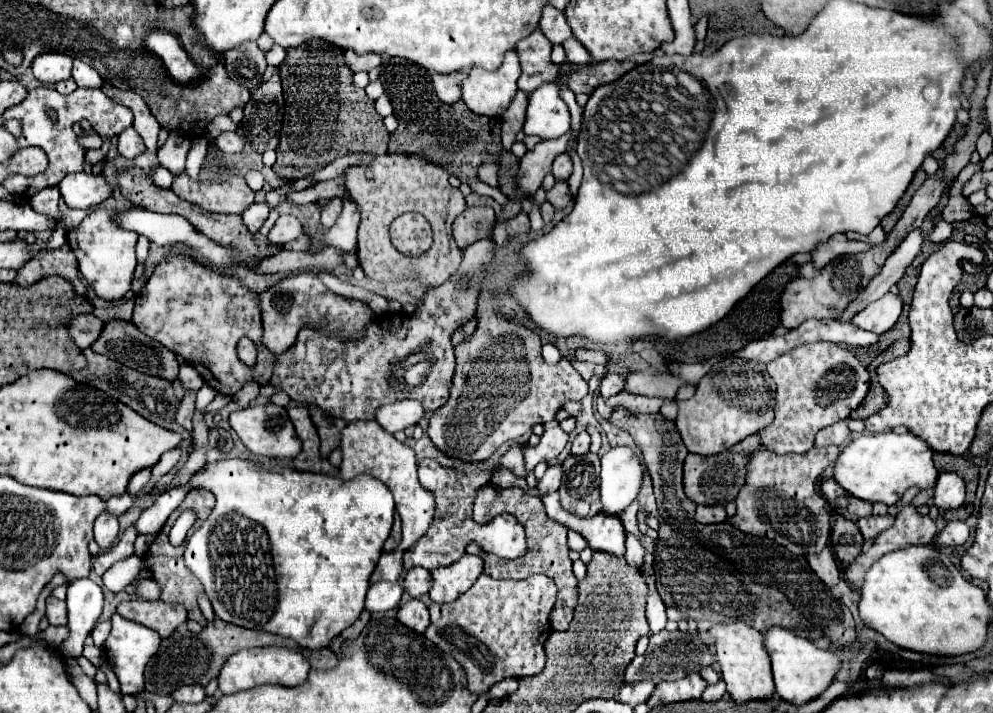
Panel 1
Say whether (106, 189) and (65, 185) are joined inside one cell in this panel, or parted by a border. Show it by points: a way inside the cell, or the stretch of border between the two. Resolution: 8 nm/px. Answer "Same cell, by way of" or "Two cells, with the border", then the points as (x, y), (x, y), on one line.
Same cell, by way of (100, 192)

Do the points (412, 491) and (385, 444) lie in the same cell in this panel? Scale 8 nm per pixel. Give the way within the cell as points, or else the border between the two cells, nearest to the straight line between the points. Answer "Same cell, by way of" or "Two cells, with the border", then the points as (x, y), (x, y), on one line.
Same cell, by way of (402, 470)

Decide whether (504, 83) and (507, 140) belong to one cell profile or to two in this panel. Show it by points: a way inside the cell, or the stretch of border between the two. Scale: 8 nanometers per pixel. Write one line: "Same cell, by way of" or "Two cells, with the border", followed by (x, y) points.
Two cells, with the border (501, 117), (508, 109), (515, 94), (519, 89)

